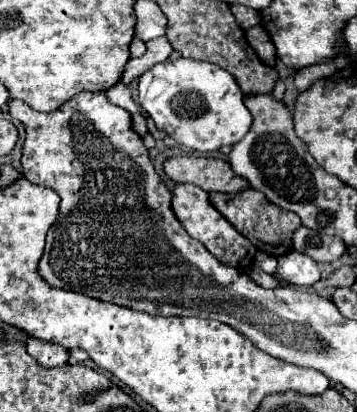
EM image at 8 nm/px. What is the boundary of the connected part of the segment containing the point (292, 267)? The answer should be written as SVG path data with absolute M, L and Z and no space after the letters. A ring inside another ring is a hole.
M289 251L287 255L279 257L277 277L285 283L299 285L299 287L311 287L321 279L319 267L311 257L305 257L305 253Z

